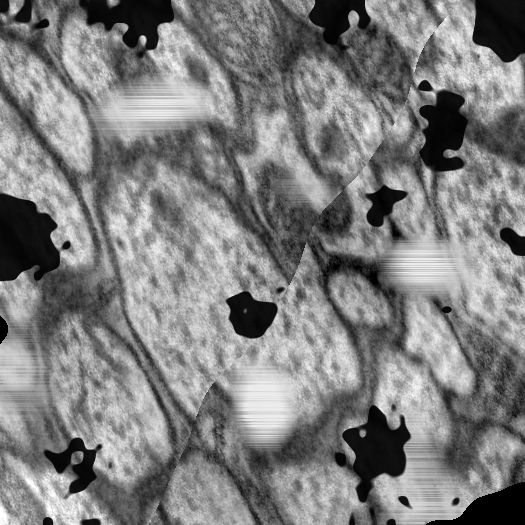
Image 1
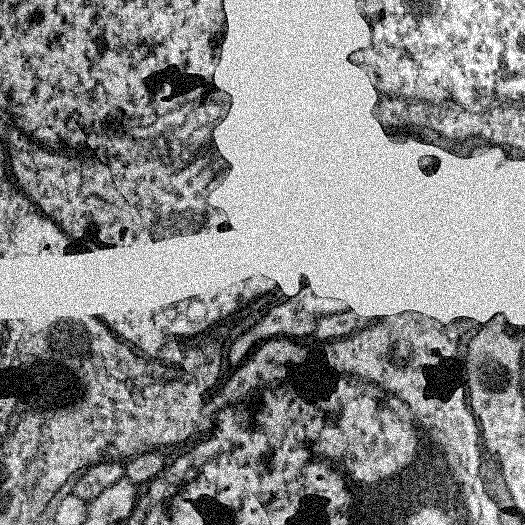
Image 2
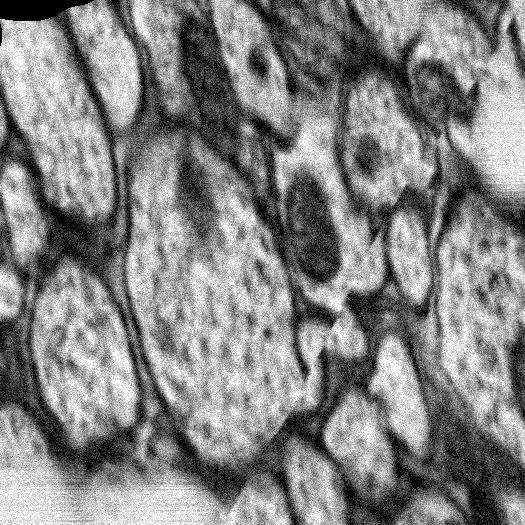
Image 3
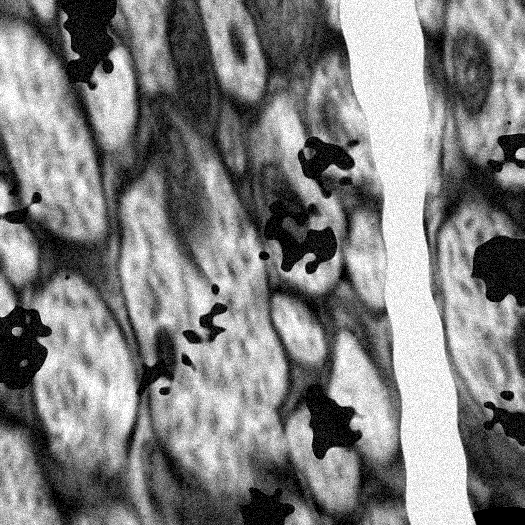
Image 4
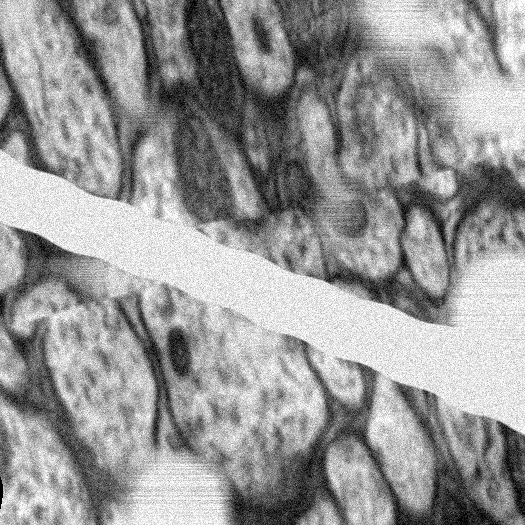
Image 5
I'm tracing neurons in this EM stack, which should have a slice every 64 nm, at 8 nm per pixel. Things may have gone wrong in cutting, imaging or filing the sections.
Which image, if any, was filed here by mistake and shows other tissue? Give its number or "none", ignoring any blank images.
2

